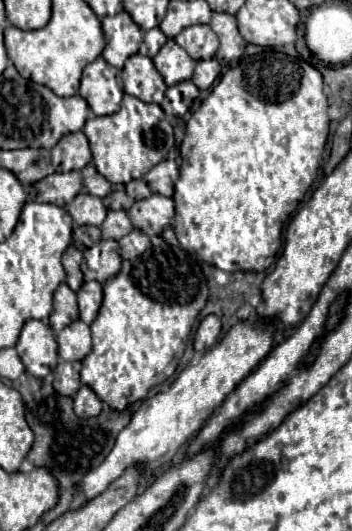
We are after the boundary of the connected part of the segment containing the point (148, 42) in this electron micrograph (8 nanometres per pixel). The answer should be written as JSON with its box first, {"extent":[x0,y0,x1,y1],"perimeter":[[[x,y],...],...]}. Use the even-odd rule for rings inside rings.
{"extent":[144,27,168,57],"perimeter":[[[154,27],[154,29],[150,29],[150,31],[146,31],[144,33],[144,45],[146,45],[146,55],[148,57],[154,57],[158,51],[160,51],[160,47],[164,45],[168,41],[168,37],[158,29],[158,27]]]}

